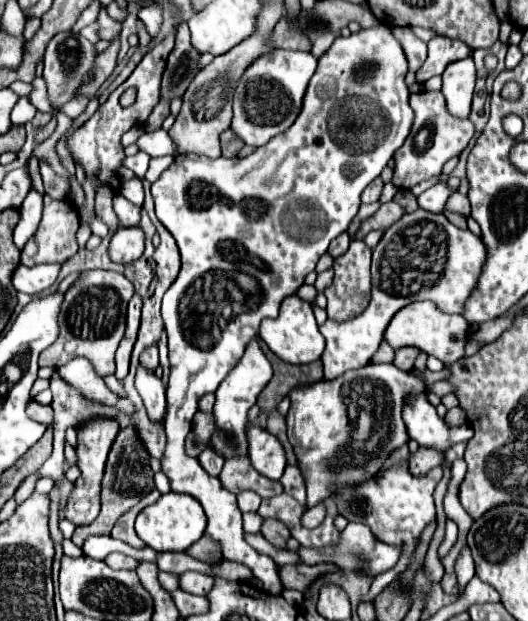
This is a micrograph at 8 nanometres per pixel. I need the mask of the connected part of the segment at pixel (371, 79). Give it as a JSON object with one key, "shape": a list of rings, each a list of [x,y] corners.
{"shape":[[[382,23],[370,27],[370,29],[360,29],[358,33],[352,33],[350,37],[336,37],[332,47],[318,59],[318,67],[316,67],[316,73],[312,75],[310,83],[308,83],[308,89],[306,89],[306,95],[304,95],[304,103],[302,103],[302,111],[298,115],[298,119],[294,121],[294,125],[284,131],[282,135],[276,135],[274,139],[270,139],[264,147],[258,147],[252,155],[240,159],[240,157],[232,157],[232,159],[226,159],[226,157],[218,157],[218,159],[208,159],[204,155],[194,155],[194,153],[188,153],[188,155],[178,155],[174,159],[174,163],[160,175],[158,181],[152,183],[152,197],[154,197],[154,203],[156,203],[156,217],[160,219],[160,223],[172,233],[172,237],[176,239],[178,243],[178,249],[180,249],[180,255],[182,255],[182,269],[180,269],[180,275],[178,279],[172,283],[172,287],[164,293],[164,299],[162,299],[162,321],[164,321],[164,327],[166,327],[166,335],[168,335],[168,349],[170,349],[170,365],[172,365],[172,371],[170,371],[170,385],[168,385],[168,391],[166,391],[166,397],[168,397],[168,411],[166,411],[166,419],[164,419],[164,429],[166,429],[166,451],[160,459],[162,463],[162,473],[170,479],[170,489],[174,493],[186,493],[186,495],[192,495],[194,499],[198,499],[204,507],[204,513],[208,517],[208,527],[206,527],[206,535],[212,535],[212,539],[216,539],[220,545],[222,545],[222,553],[224,553],[224,559],[226,561],[234,561],[234,563],[242,563],[246,565],[254,577],[258,577],[262,583],[264,583],[264,591],[266,593],[272,593],[272,595],[280,595],[282,593],[282,583],[278,579],[278,573],[276,573],[276,563],[268,557],[268,555],[260,555],[256,553],[244,539],[244,529],[242,529],[242,513],[238,509],[238,503],[236,503],[236,495],[226,491],[222,487],[222,483],[218,481],[218,477],[212,477],[208,475],[198,459],[194,457],[188,457],[186,455],[186,449],[184,449],[184,443],[186,443],[186,435],[190,433],[190,423],[192,423],[192,417],[194,413],[198,411],[198,399],[204,395],[204,393],[214,393],[220,383],[224,381],[224,377],[236,367],[236,363],[242,359],[244,355],[244,349],[246,345],[258,335],[258,327],[260,327],[260,321],[270,317],[274,319],[278,315],[278,309],[280,309],[280,303],[284,297],[288,295],[294,295],[298,291],[298,287],[304,283],[304,277],[314,271],[318,259],[322,253],[328,251],[328,245],[334,237],[338,237],[340,233],[344,233],[350,225],[350,221],[356,217],[358,213],[358,207],[360,207],[360,195],[362,191],[366,189],[366,185],[370,181],[374,181],[382,169],[388,165],[388,161],[392,159],[392,155],[402,147],[402,143],[406,141],[408,133],[410,133],[410,125],[412,125],[412,111],[410,111],[410,105],[408,105],[408,85],[404,81],[404,75],[408,71],[408,63],[404,59],[404,51],[400,47],[400,43],[394,39],[392,31],[388,27],[384,27]]]}

